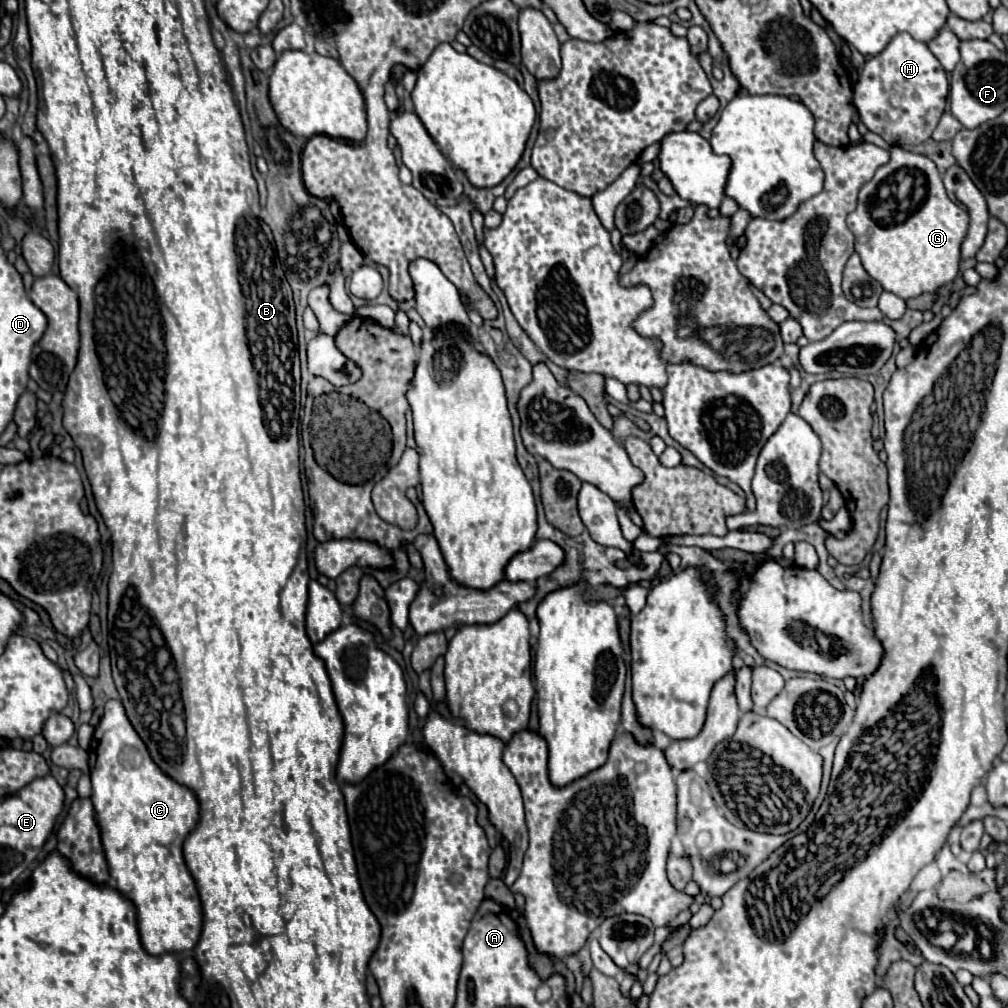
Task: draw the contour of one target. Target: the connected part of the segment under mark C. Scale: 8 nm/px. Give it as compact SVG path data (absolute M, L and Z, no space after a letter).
M119 700L105 704L105 714L95 728L93 742L89 746L91 784L93 784L93 808L97 826L101 830L101 842L109 874L115 880L115 888L135 904L141 944L147 954L171 954L189 952L195 948L201 934L201 900L197 894L195 880L183 862L183 840L199 820L199 802L195 794L165 776L159 766L149 758L145 744L137 738L131 722L125 718L125 710Z

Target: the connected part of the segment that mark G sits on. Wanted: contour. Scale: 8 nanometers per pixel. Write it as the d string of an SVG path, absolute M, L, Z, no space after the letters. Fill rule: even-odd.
M899 146L891 148L891 160L863 184L859 204L847 216L847 226L855 234L855 252L861 256L865 270L885 290L903 300L923 292L935 292L943 284L955 280L961 262L959 246L965 238L967 224L967 212L949 200L935 162ZM905 182L911 182L907 196L913 194L917 184L925 184L925 196L903 222L897 222L895 216L901 202L899 184Z

